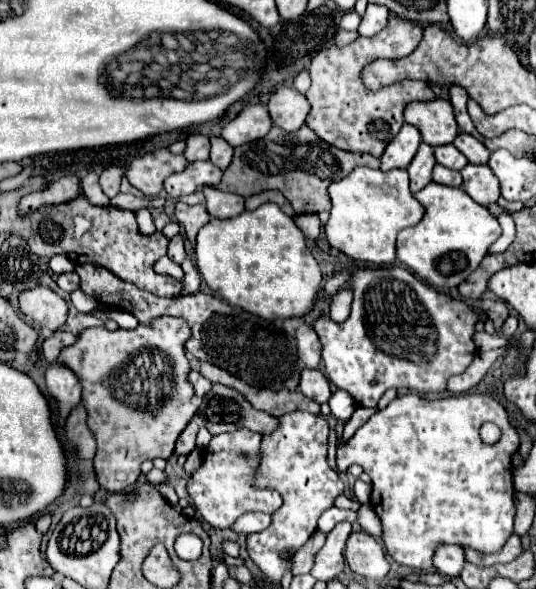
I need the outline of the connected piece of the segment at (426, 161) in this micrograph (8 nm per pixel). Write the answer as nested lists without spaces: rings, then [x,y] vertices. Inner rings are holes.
[[[426,143],[420,145],[416,157],[412,159],[410,167],[408,167],[408,175],[410,175],[410,191],[416,193],[422,187],[426,187],[432,181],[432,169],[436,165],[436,157],[434,157],[434,149]]]

